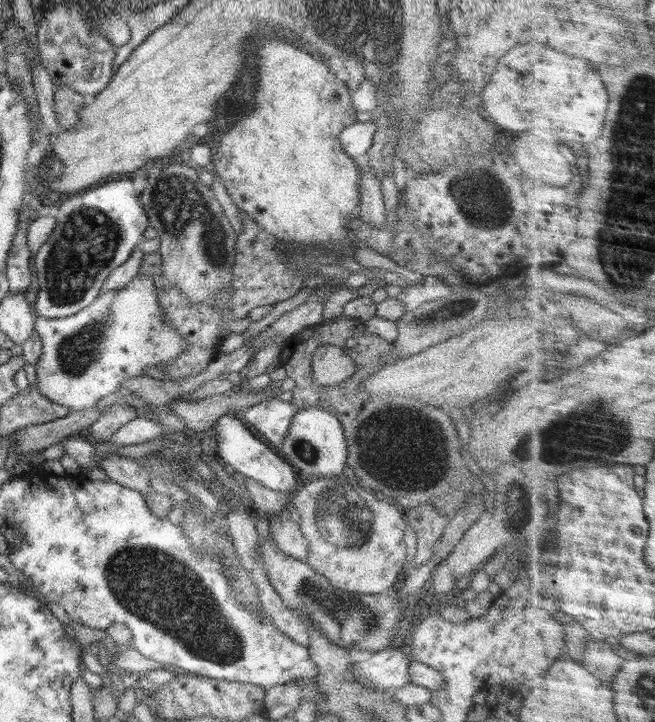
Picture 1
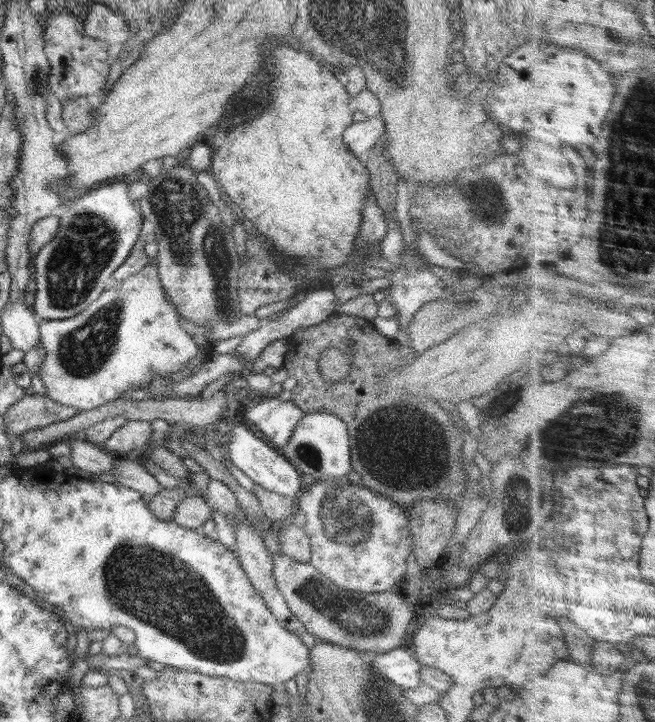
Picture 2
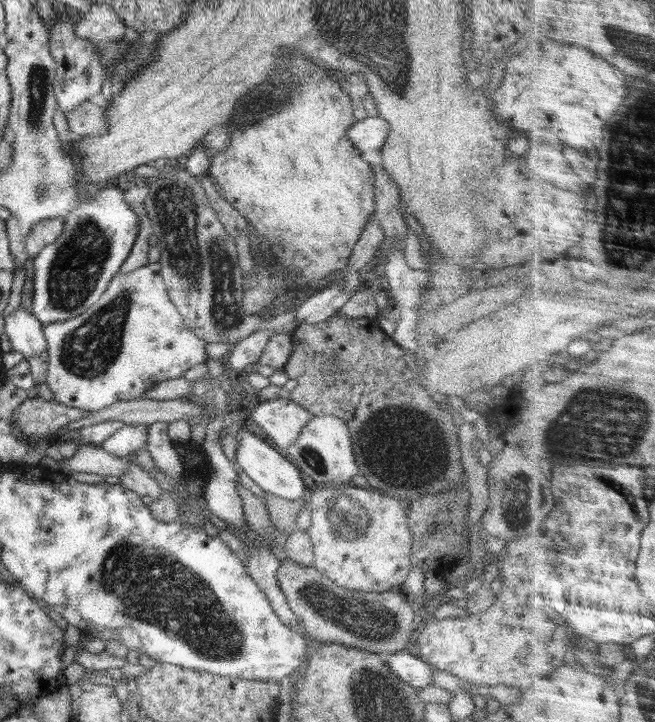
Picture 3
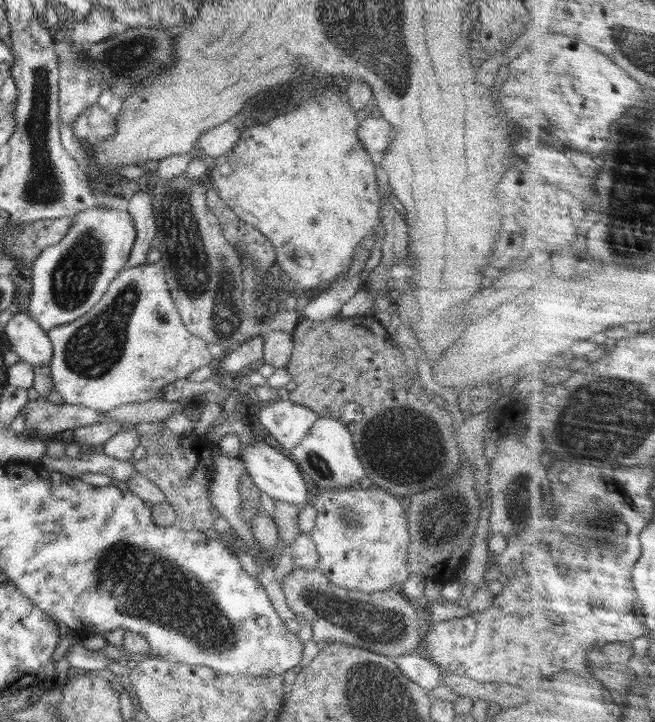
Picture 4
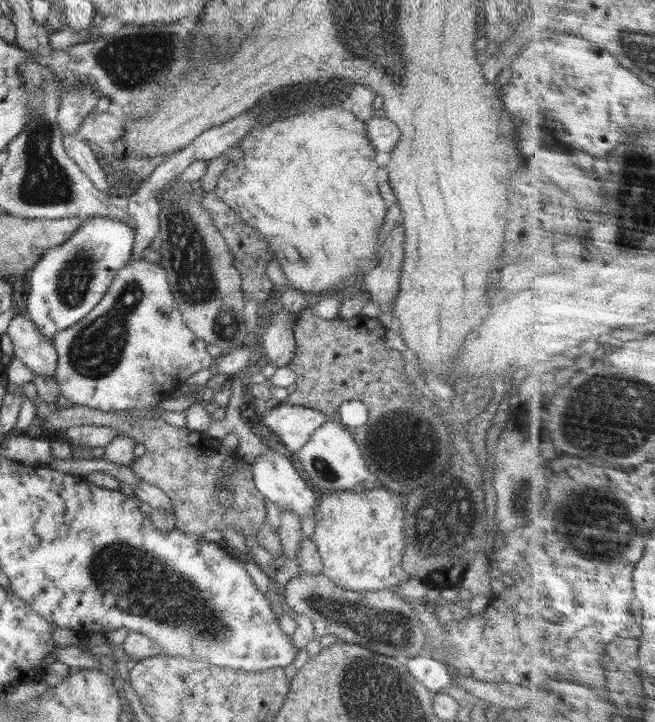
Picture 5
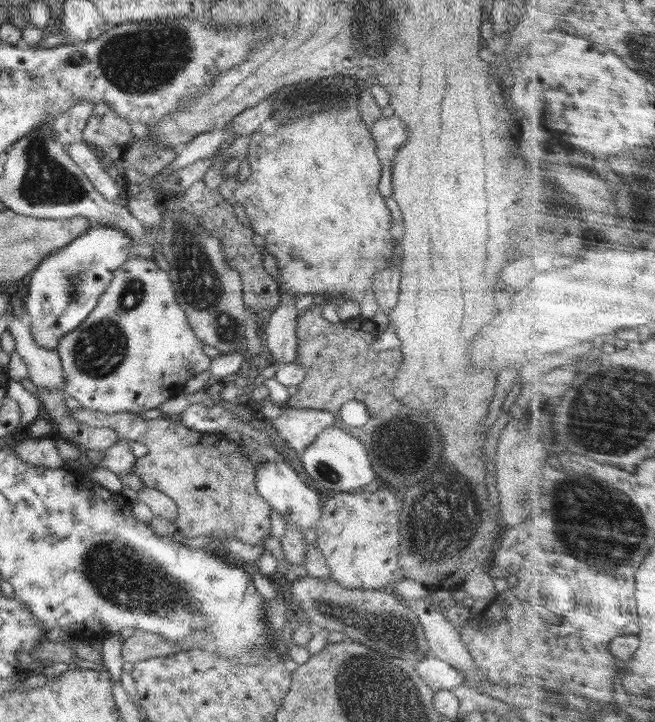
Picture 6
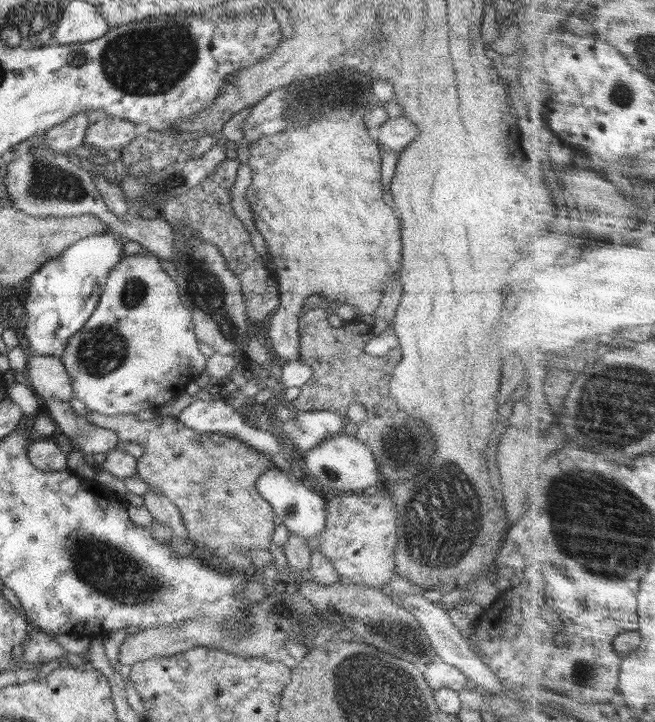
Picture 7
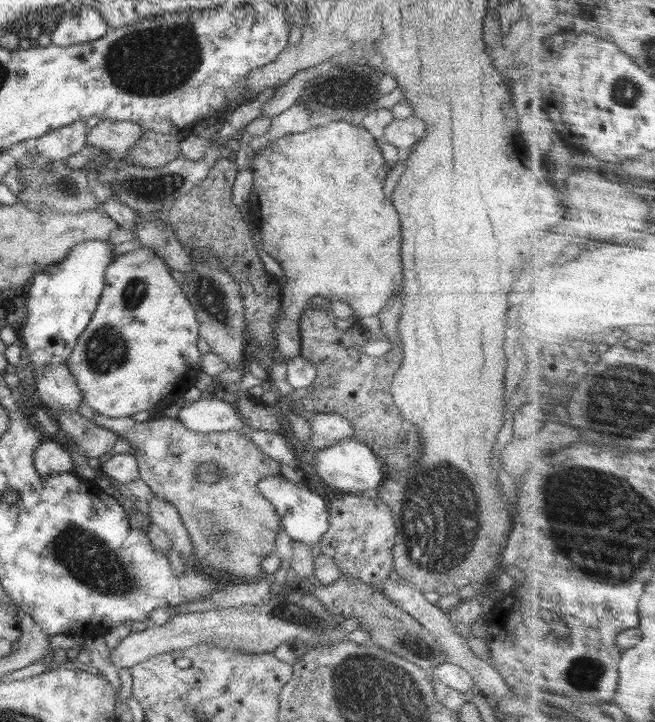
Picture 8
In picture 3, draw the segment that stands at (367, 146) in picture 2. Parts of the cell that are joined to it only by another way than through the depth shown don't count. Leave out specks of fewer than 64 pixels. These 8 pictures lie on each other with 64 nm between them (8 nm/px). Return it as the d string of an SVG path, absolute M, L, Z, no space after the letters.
M367 117L354 123L346 136L352 141L352 145L360 151L382 151L386 138L390 134L390 124L383 117Z

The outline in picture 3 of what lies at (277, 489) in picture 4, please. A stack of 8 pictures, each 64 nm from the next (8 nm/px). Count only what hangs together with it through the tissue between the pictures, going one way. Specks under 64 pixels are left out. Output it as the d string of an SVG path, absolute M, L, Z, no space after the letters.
M246 422L235 428L234 432L240 436L236 447L236 462L246 475L250 476L266 493L285 498L286 500L302 498L306 486L302 479L301 470L298 470L295 464L292 464L286 457L278 453L273 447L270 447L262 439L262 435Z

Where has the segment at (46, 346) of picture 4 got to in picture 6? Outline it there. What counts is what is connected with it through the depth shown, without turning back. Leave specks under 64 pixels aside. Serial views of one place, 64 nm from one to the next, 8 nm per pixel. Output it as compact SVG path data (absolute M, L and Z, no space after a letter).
M8 318L7 331L14 337L15 351L26 363L30 381L38 390L64 390L61 358L55 350L36 344L28 321Z

